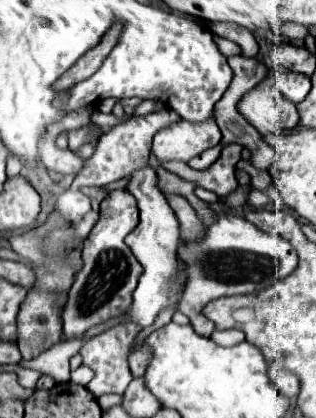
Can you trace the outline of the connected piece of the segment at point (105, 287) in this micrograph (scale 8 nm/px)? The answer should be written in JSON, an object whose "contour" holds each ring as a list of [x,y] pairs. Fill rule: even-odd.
{"contour":[[[114,189],[100,203],[100,221],[92,233],[84,239],[84,269],[76,275],[70,287],[68,301],[62,311],[64,335],[80,335],[92,325],[98,325],[110,317],[116,317],[130,309],[132,293],[142,275],[142,265],[132,255],[124,237],[138,225],[138,205],[128,189]],[[112,251],[112,253],[108,253]]]}

